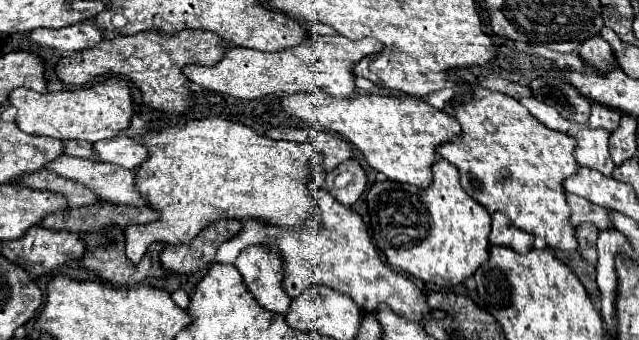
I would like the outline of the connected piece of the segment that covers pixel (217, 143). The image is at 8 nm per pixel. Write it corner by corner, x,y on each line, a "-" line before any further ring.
208,117
198,121
188,121
182,127
166,127
164,131
150,131
138,139
148,145
150,157
136,171
136,185
146,197
150,207
160,211
160,219
150,225
134,225
126,229
126,251
132,263
138,263
146,247
154,241
184,245
190,243
202,229
220,221
220,219
254,219
278,227
304,227
314,225
318,231
322,221
318,219
318,207
314,205
314,193
310,185
314,179
324,181
324,155
318,153
310,143
292,143
292,141
274,141
254,133
254,129
232,123
220,117

